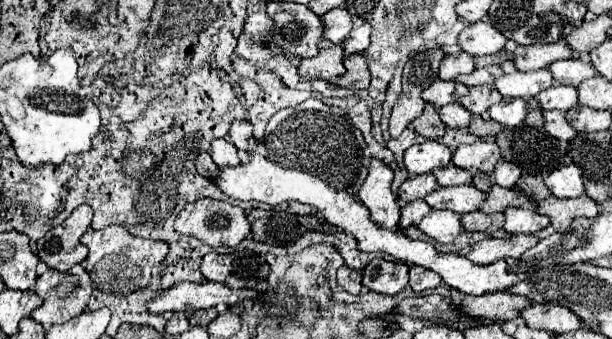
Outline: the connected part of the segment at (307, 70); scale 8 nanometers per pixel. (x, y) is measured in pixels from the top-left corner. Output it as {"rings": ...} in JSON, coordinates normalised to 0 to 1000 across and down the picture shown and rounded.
{"rings":[[[525,112],[521,118],[521,153],[518,165],[511,171],[495,171],[485,195],[489,206],[489,224],[495,236],[515,236],[515,230],[525,230],[525,236],[547,236],[554,224],[560,224],[564,212],[564,195],[560,195],[560,147],[557,136]]]}

